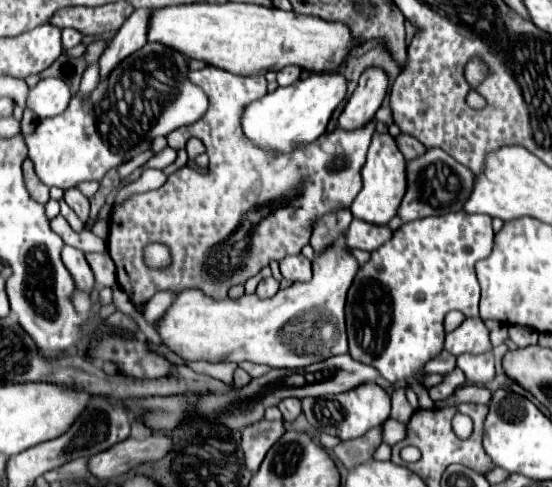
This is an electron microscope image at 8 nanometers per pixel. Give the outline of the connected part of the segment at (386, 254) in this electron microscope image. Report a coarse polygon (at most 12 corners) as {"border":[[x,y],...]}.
{"border":[[492,218],[400,226],[346,298],[352,358],[388,382],[478,316]]}

